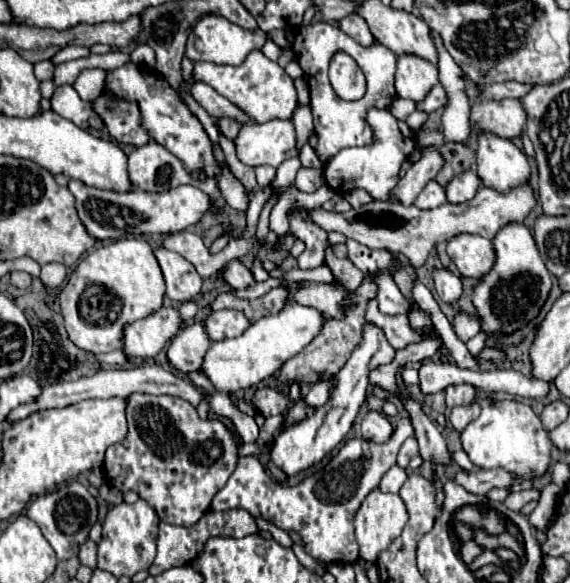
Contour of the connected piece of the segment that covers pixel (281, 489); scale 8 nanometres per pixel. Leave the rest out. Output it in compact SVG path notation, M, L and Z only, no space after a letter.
M400 418L390 440L384 444L376 444L364 438L350 438L322 470L306 476L294 486L270 478L258 456L244 456L238 460L238 466L228 478L226 486L216 492L212 500L212 510L242 508L252 516L262 516L272 524L280 524L284 530L298 530L304 542L304 550L312 558L318 558L326 564L354 564L360 558L360 548L354 538L354 516L364 498L396 464L398 448L410 436L414 436L412 420Z

